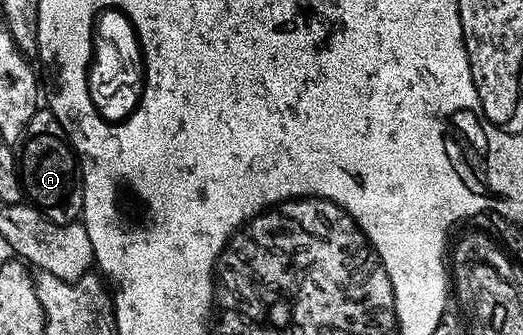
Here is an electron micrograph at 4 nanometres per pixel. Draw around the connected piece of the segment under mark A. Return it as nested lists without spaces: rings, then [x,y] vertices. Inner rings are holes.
[[[39,108],[32,121],[28,121],[26,135],[20,144],[20,187],[25,198],[42,211],[48,221],[79,222],[82,213],[82,172],[78,156],[60,121],[56,121],[49,108]]]

